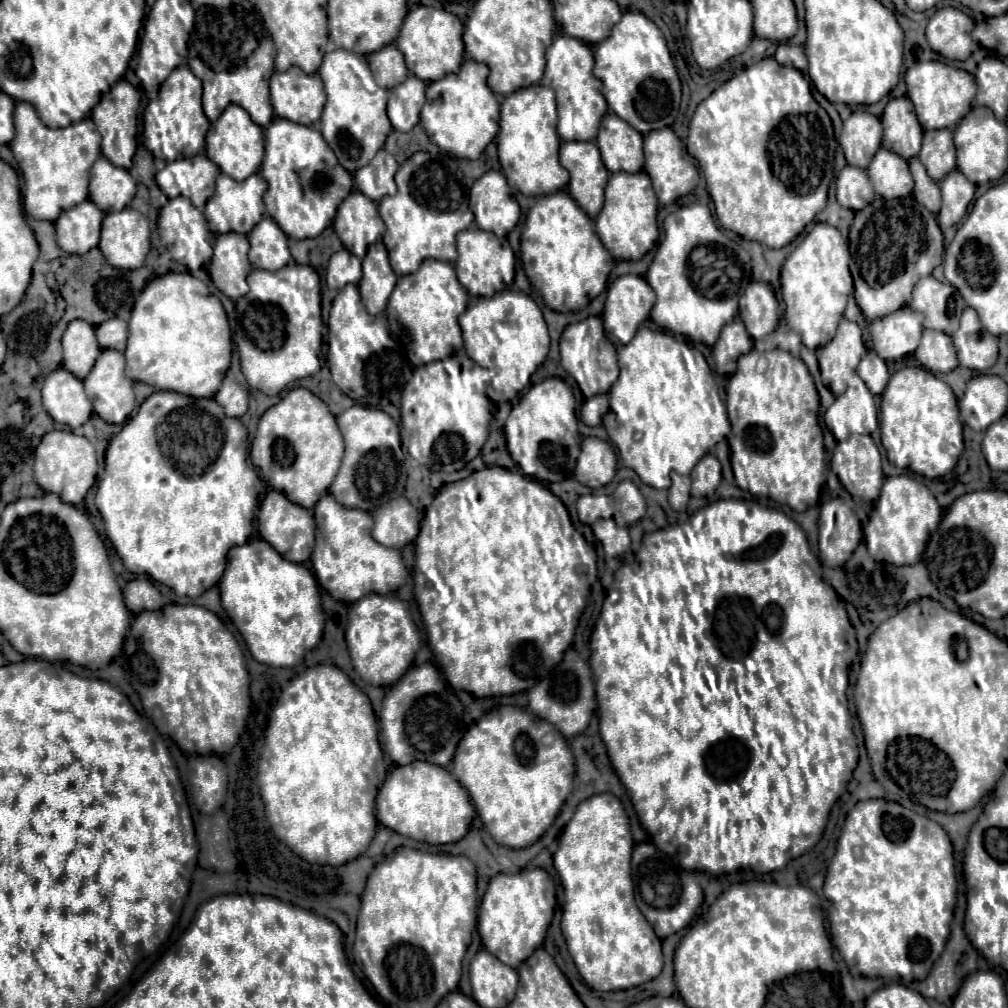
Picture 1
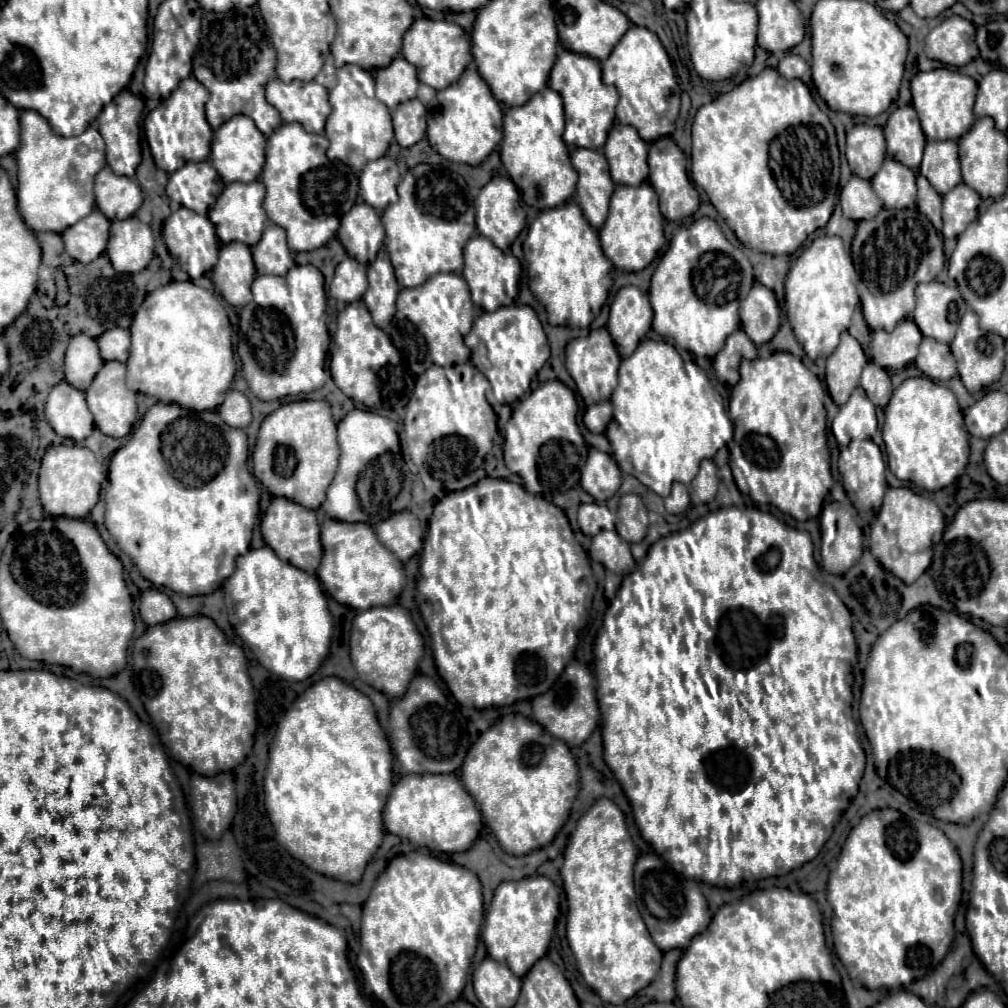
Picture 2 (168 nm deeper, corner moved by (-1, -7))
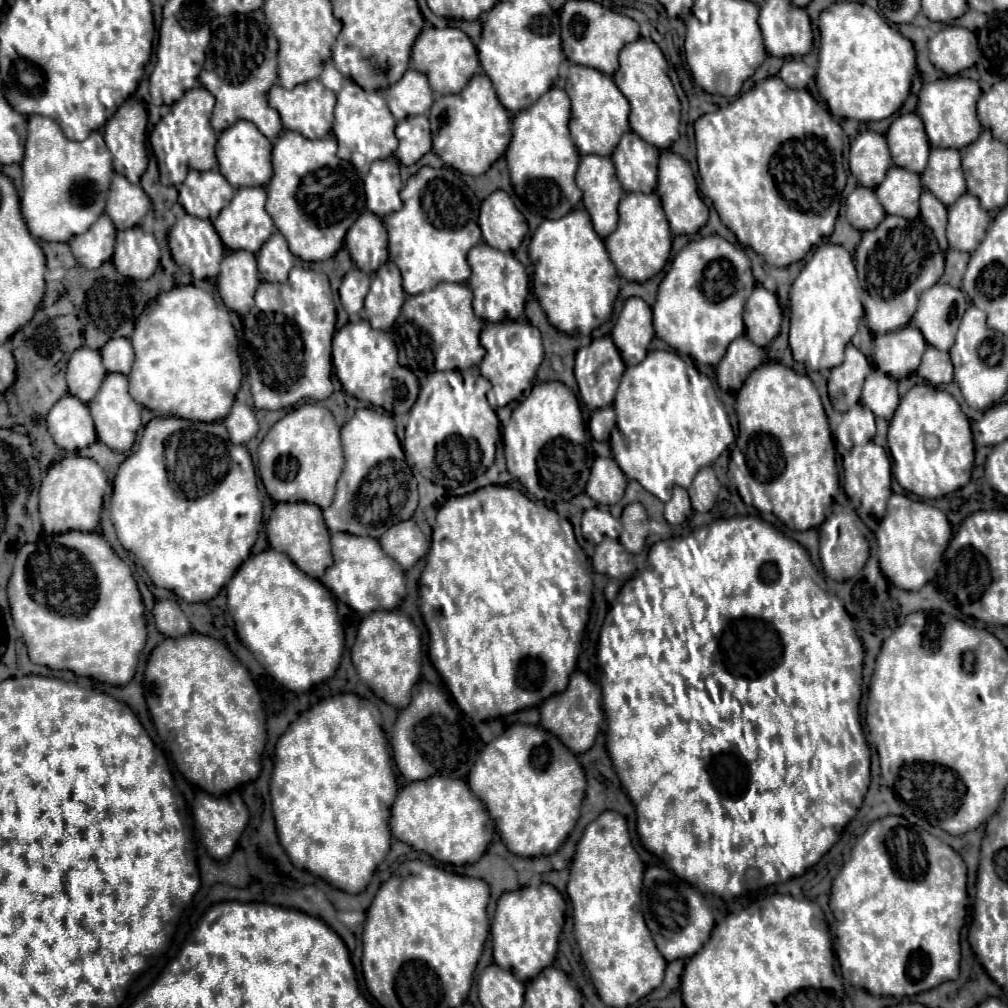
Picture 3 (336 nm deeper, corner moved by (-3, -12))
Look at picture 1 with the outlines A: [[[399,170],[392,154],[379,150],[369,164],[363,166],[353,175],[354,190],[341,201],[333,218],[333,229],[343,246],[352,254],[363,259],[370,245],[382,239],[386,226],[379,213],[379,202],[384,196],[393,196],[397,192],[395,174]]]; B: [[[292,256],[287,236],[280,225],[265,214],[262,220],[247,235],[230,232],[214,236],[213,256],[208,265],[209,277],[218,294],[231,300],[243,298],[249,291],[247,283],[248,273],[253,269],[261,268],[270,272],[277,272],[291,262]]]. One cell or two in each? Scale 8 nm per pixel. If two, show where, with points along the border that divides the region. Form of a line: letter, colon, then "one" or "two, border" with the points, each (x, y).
A: two, border (354, 188), (366, 195), (378, 203)
B: two, border (247, 235), (247, 256), (253, 268)

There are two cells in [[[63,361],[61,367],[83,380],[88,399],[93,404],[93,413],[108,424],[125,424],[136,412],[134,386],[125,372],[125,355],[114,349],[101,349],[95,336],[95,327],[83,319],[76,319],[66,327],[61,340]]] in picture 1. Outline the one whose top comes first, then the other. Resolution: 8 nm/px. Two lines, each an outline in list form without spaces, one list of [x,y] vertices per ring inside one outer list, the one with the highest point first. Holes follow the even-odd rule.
[[[76,319],[66,327],[61,343],[63,347],[61,367],[83,380],[102,353],[95,336],[95,327],[83,319]]]
[[[102,349],[91,372],[83,379],[88,399],[93,404],[93,413],[108,424],[125,424],[130,415],[136,412],[134,386],[135,381],[129,380],[125,372],[125,355],[114,349]]]

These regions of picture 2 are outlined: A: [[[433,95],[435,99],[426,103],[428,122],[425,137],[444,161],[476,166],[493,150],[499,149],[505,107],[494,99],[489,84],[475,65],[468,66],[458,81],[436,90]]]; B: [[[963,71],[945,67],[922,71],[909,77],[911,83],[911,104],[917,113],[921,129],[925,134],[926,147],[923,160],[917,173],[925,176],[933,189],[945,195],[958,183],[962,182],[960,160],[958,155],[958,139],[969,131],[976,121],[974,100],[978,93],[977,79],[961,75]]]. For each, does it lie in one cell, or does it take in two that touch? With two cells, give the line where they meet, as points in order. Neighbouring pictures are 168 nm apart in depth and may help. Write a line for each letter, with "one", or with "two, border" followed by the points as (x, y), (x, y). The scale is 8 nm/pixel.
A: one
B: two, border (956, 141), (954, 139), (938, 139), (926, 142)

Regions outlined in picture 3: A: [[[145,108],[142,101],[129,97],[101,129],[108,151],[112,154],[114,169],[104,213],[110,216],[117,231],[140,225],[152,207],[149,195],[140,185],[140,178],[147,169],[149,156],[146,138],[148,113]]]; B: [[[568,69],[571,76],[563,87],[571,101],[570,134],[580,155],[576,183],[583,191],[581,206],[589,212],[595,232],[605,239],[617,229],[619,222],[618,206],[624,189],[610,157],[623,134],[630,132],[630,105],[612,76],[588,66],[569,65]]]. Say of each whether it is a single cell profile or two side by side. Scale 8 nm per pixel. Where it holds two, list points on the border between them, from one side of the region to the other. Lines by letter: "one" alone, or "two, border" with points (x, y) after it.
A: two, border (114, 175), (117, 173), (124, 175), (132, 183), (139, 184)
B: two, border (580, 155), (593, 153), (609, 157)

